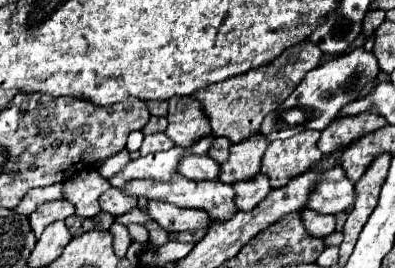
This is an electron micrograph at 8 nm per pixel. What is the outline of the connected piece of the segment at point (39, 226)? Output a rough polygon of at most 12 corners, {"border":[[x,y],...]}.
{"border":[[67,200],[41,204],[29,214],[33,234],[75,212]]}

